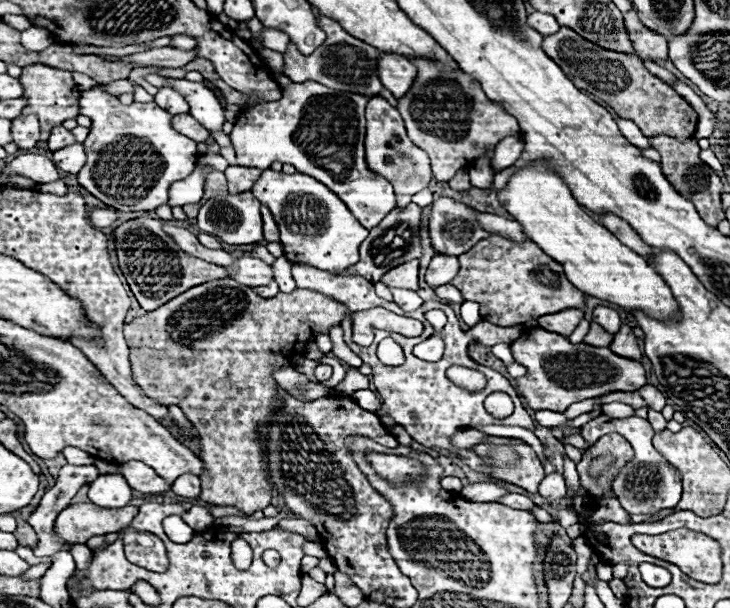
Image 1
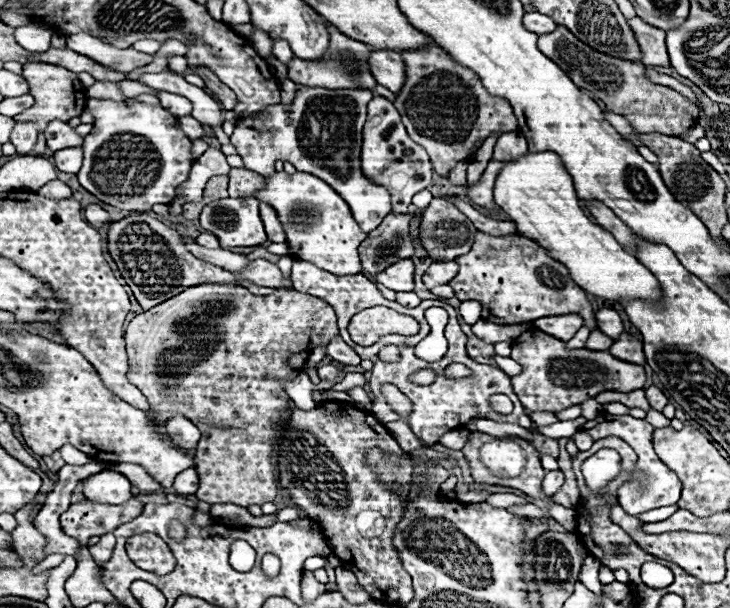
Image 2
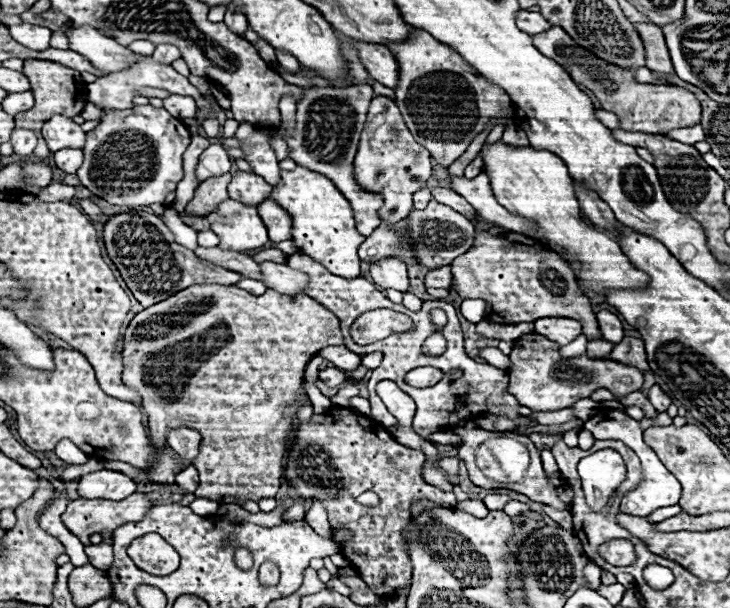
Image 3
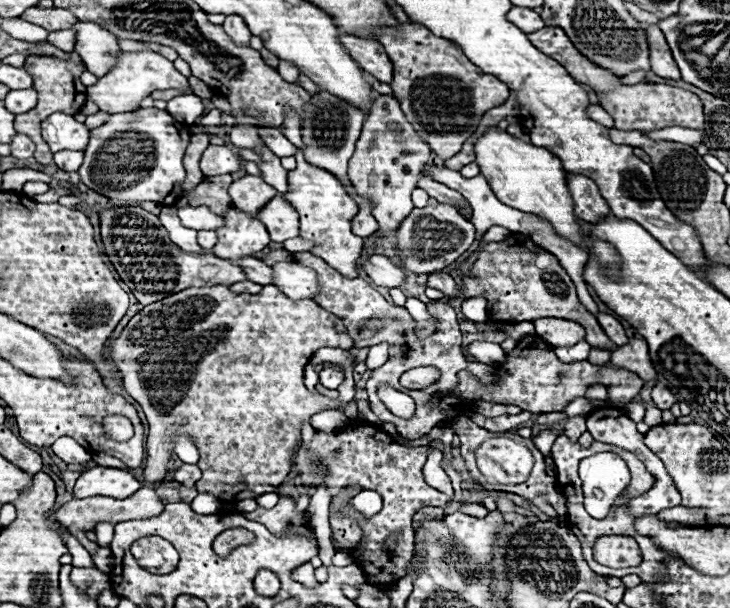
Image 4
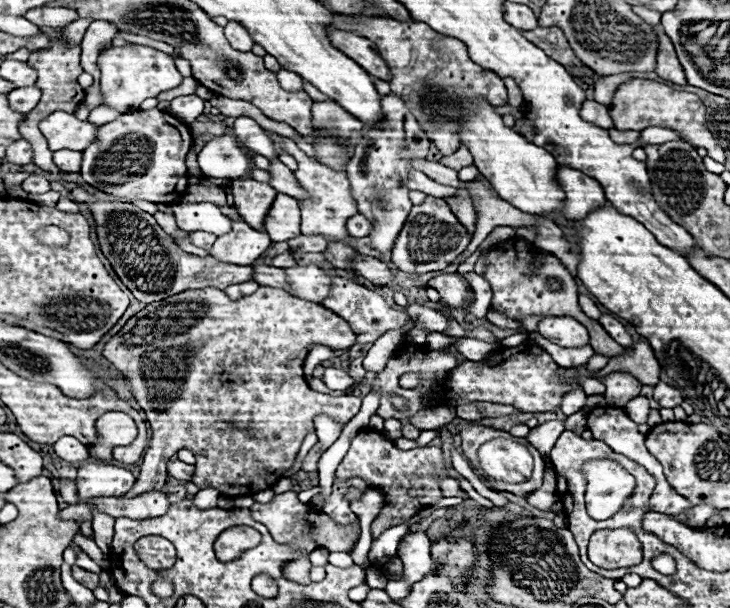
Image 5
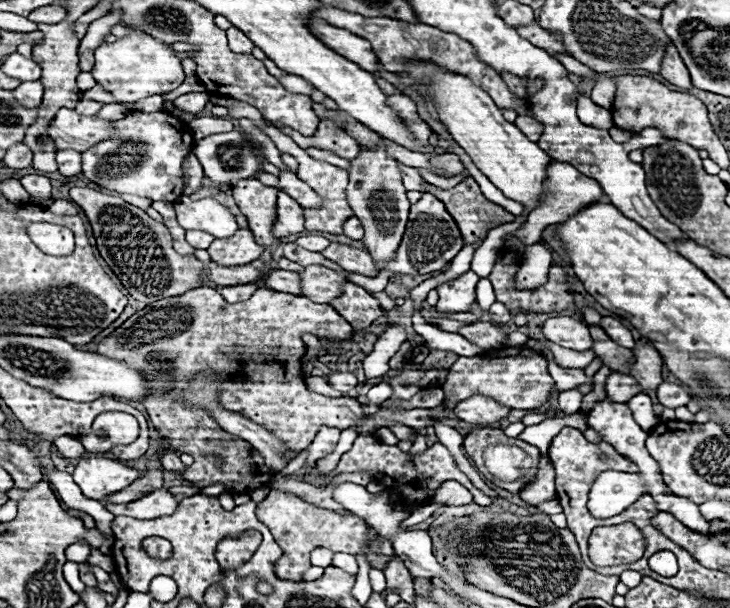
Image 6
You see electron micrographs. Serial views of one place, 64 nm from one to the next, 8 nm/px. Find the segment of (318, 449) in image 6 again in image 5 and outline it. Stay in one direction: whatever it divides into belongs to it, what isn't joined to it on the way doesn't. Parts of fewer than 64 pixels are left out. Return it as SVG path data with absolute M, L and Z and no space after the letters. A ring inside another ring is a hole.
M318 415L314 419L314 427L318 440L324 448L334 444L344 428L344 424L338 424L336 420L330 420L330 416Z

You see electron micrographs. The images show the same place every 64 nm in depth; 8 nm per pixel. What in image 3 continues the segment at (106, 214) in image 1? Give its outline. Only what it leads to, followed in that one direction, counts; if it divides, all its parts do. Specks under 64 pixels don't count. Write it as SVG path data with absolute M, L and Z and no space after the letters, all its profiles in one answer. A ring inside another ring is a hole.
M77 199L80 205L80 208L83 210L85 214L87 214L91 220L98 220L101 222L105 222L106 216L99 209L99 207L91 202L88 199Z

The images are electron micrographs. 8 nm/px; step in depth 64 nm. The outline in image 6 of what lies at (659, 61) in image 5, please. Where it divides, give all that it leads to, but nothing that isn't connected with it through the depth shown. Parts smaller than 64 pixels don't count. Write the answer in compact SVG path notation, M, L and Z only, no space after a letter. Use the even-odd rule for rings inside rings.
M668 44L668 46L666 46L666 54L664 54L664 60L662 60L662 70L660 70L660 74L662 74L670 84L674 84L674 86L692 88L688 68L684 66L682 58L678 56L678 50L674 48L674 44Z

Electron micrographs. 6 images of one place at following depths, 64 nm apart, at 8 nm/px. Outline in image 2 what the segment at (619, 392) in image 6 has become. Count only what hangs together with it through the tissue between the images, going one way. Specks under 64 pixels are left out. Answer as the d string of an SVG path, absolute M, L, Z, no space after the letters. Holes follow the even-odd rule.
M536 328L514 340L512 360L522 366L522 374L512 378L512 388L518 394L522 406L532 412L560 412L572 404L594 398L600 392L632 392L644 388L646 382L646 374L640 364L624 362L614 358L610 352L594 352L588 348L568 352L566 342Z

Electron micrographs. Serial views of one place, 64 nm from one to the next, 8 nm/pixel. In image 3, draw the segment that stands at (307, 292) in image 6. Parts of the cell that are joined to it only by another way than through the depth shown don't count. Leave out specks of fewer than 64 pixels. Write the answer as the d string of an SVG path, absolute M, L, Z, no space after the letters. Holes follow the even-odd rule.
M260 262L260 282L266 284L266 288L272 288L282 294L302 294L306 286L306 274L292 270L284 264L276 262Z

